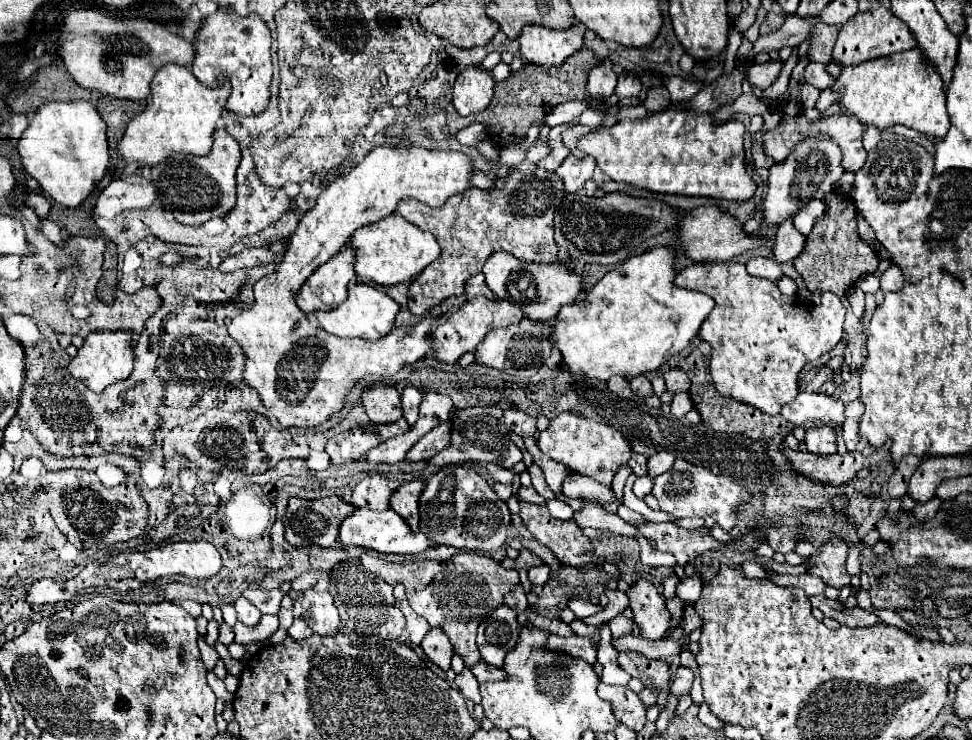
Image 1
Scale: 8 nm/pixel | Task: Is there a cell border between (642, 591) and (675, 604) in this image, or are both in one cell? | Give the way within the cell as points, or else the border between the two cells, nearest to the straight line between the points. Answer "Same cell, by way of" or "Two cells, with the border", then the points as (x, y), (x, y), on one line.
Two cells, with the border (664, 638), (664, 634), (667, 632), (671, 620), (671, 614), (669, 613), (669, 610), (666, 608), (665, 599)

